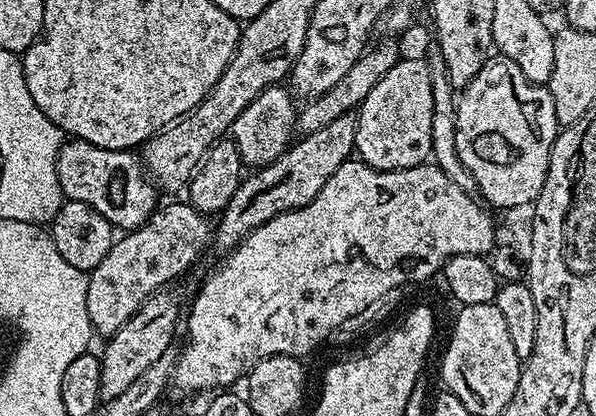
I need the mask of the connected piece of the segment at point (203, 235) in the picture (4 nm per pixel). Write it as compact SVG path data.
M188 201L173 202L154 210L149 221L135 230L122 233L89 274L87 284L87 316L98 335L112 336L152 294L164 290L205 249L210 249L214 227L206 215L199 213Z

